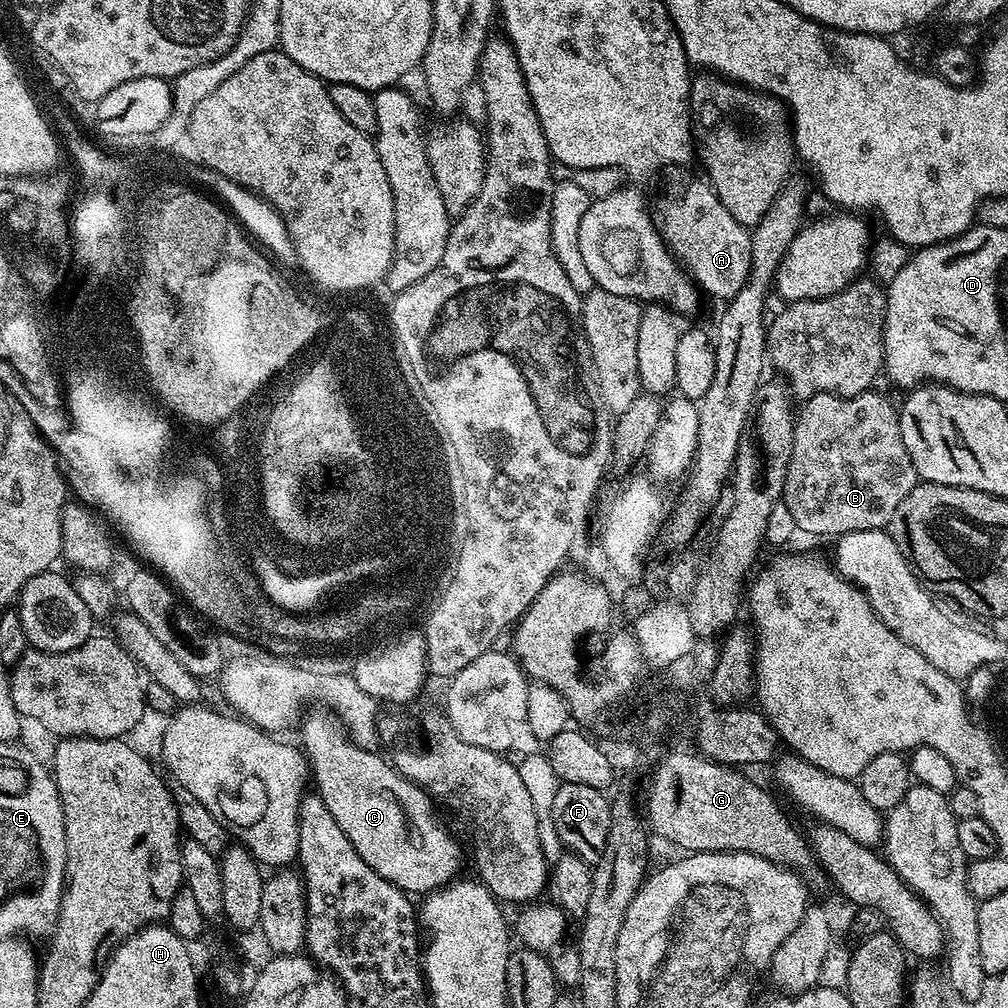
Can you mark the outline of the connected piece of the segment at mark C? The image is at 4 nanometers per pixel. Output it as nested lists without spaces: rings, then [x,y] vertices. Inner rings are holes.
[[[331,711],[311,712],[303,717],[299,725],[299,747],[308,757],[308,767],[314,784],[316,780],[315,791],[322,798],[322,802],[326,802],[326,810],[334,814],[334,822],[338,822],[338,826],[342,826],[342,830],[350,838],[354,850],[362,854],[362,862],[366,862],[366,866],[373,868],[379,876],[409,894],[427,894],[453,883],[461,875],[460,848],[456,845],[455,838],[444,829],[443,822],[436,817],[436,812],[432,809],[432,797],[423,788],[401,776],[385,757],[383,760],[379,756],[379,751],[359,748]]]

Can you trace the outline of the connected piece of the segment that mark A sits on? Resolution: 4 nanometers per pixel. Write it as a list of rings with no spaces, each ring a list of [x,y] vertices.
[[[703,179],[700,180],[688,180],[685,184],[674,185],[657,202],[656,208],[654,204],[654,219],[664,243],[686,269],[689,277],[705,293],[708,291],[710,297],[729,301],[734,294],[738,294],[738,290],[742,290],[742,286],[750,274],[750,266],[752,265],[750,242],[752,238],[749,229],[739,224],[730,214],[730,210],[726,210],[726,206],[722,206],[722,202],[716,197],[716,192],[711,184]]]

